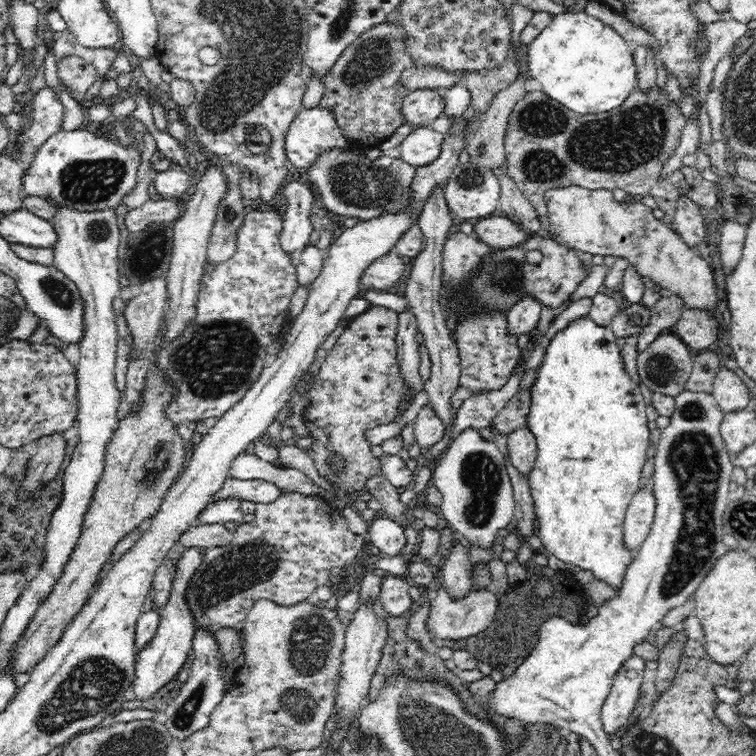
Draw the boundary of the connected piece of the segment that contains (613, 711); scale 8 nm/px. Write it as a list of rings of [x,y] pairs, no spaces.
[[[634,655],[625,660],[616,671],[611,691],[600,712],[602,726],[608,735],[627,726],[641,692],[640,686],[644,682],[644,663],[640,656]]]

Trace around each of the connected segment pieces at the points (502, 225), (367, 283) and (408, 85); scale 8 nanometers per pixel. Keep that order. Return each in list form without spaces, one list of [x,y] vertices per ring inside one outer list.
[[[502,216],[479,219],[473,229],[480,241],[496,250],[514,248],[528,239],[518,223]]]
[[[394,250],[384,253],[384,256],[377,257],[361,273],[361,288],[388,291],[402,278],[404,267],[404,261]]]
[[[412,66],[402,71],[399,76],[399,84],[407,92],[412,90],[436,90],[440,88],[445,90],[456,85],[461,78],[459,74],[449,74],[442,70],[429,70],[429,67]]]

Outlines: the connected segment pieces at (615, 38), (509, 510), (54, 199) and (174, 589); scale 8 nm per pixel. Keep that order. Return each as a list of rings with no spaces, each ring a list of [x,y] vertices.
[[[584,10],[554,15],[547,28],[528,46],[527,54],[530,74],[542,84],[543,93],[576,113],[588,115],[616,109],[637,87],[635,58],[628,50],[624,38],[614,28],[604,24],[602,19],[591,16]]]
[[[466,428],[452,442],[431,474],[430,484],[436,486],[442,494],[442,516],[463,534],[470,546],[490,549],[499,545],[494,537],[498,530],[514,523],[515,498],[503,456],[494,442],[488,442],[476,428]]]
[[[60,129],[40,145],[29,159],[23,178],[23,194],[50,199],[52,206],[70,207],[78,211],[116,209],[136,186],[140,152],[120,146],[112,136],[100,136],[96,131]]]
[[[184,546],[175,563],[175,575],[169,592],[168,602],[160,610],[160,622],[151,643],[137,652],[135,682],[131,696],[134,699],[149,699],[164,683],[172,680],[188,660],[195,633],[194,617],[186,600],[186,590],[198,566],[202,564],[202,552],[198,547]]]

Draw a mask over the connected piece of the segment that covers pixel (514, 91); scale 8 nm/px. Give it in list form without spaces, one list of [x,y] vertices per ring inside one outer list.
[[[519,76],[508,88],[496,94],[466,144],[470,161],[489,168],[495,174],[505,159],[508,118],[516,102],[526,94],[526,80],[526,76]]]

